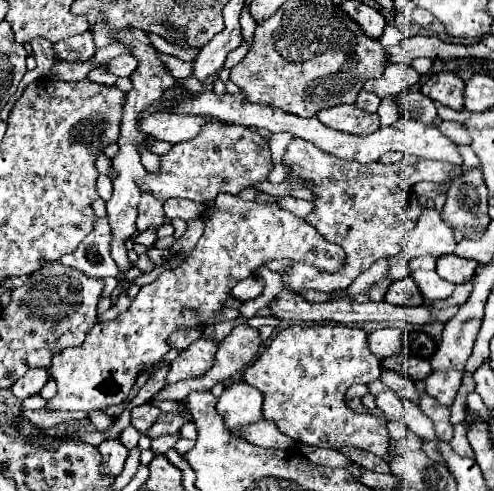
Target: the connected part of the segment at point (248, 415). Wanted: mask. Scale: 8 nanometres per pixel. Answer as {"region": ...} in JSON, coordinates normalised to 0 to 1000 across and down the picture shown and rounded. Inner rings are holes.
{"region":[[[476,778],[451,794],[439,815],[439,839],[464,876],[512,864],[532,851],[532,802],[500,778]]]}

